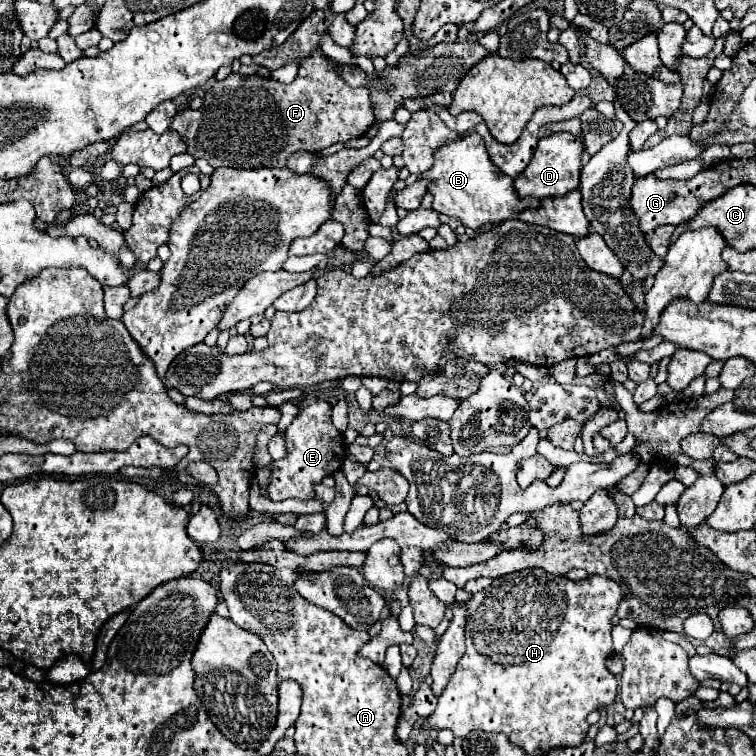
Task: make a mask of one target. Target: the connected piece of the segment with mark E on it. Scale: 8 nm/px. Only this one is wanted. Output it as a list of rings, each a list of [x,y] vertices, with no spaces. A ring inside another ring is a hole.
[[[307,397],[299,401],[299,415],[287,427],[287,457],[281,461],[271,461],[269,471],[271,479],[265,489],[265,495],[271,501],[283,499],[313,499],[313,485],[321,483],[323,477],[333,475],[341,469],[345,461],[345,443],[343,435],[331,423],[331,405],[319,397]]]

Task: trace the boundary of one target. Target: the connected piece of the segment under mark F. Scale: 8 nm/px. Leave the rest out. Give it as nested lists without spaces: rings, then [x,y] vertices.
[[[313,51],[311,57],[303,59],[299,73],[291,85],[283,85],[273,79],[259,75],[241,77],[231,73],[227,79],[217,81],[205,93],[203,107],[197,111],[179,111],[169,131],[181,135],[187,143],[187,153],[195,159],[207,159],[213,167],[239,167],[239,169],[259,169],[259,167],[285,167],[287,157],[297,151],[321,151],[335,143],[345,143],[353,137],[365,135],[373,125],[373,103],[369,99],[367,87],[349,87],[337,71],[329,65],[329,59],[321,51]]]

